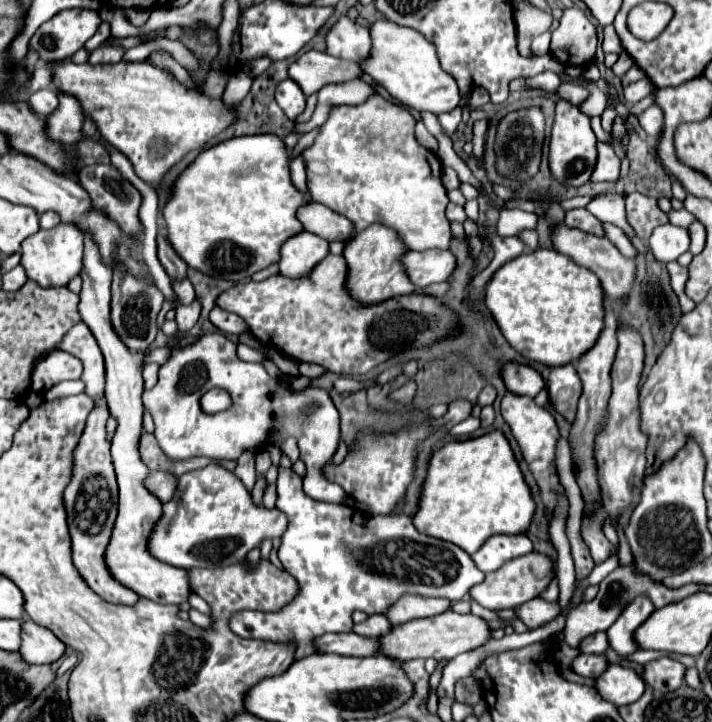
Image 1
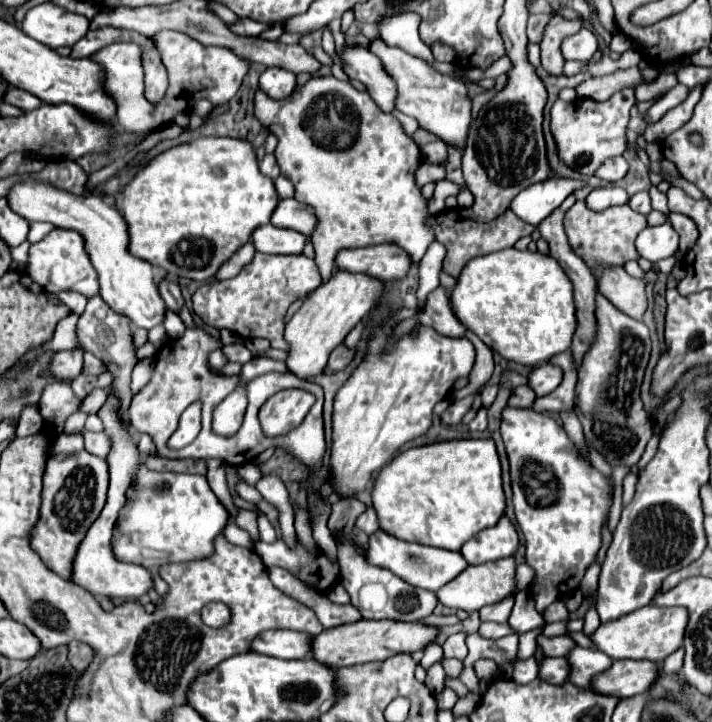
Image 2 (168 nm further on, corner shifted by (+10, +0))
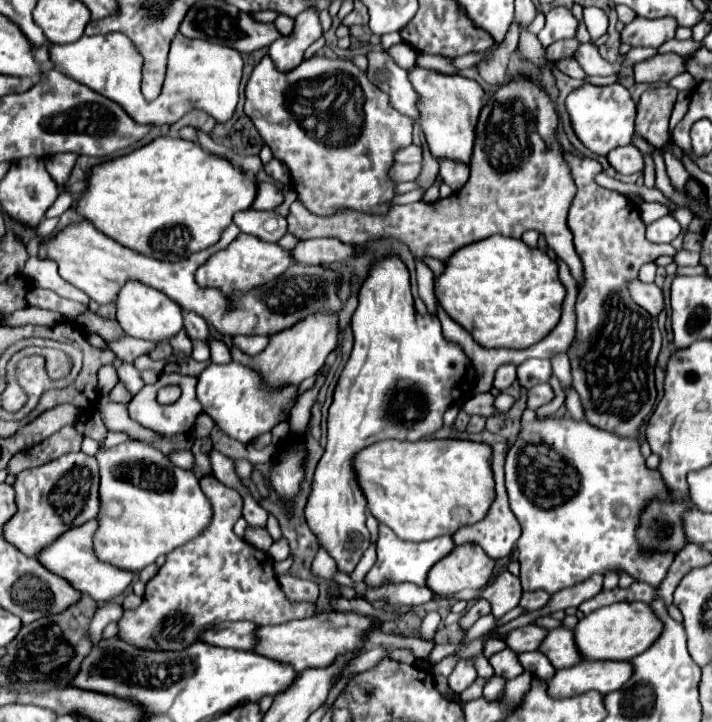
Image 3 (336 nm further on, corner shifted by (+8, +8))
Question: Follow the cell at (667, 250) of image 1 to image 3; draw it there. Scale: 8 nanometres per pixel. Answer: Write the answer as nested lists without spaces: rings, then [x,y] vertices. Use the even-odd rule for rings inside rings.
[[[664,216],[646,228],[646,238],[654,244],[668,244],[680,234],[680,224],[672,216]]]

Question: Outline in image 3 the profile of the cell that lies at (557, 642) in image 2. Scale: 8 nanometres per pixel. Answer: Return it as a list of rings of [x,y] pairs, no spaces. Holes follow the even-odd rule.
[[[528,624],[528,626],[522,626],[522,628],[516,628],[508,634],[506,638],[506,646],[512,648],[514,652],[528,652],[528,650],[538,650],[540,644],[544,642],[546,638],[546,630],[544,628],[538,628],[534,624]]]

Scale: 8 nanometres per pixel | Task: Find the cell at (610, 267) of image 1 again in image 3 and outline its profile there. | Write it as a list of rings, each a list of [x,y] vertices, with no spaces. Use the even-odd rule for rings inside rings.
[[[638,278],[628,282],[628,292],[632,296],[632,300],[642,306],[644,310],[648,310],[652,316],[658,316],[658,312],[664,308],[664,298],[662,298],[662,290],[656,284],[646,284],[640,282]]]

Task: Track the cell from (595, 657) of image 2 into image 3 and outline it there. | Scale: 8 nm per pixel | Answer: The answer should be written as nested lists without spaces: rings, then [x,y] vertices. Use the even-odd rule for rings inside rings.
[[[564,628],[548,630],[548,638],[544,646],[540,646],[540,652],[544,652],[554,668],[572,668],[578,662],[582,662],[582,654],[576,646],[574,632]]]

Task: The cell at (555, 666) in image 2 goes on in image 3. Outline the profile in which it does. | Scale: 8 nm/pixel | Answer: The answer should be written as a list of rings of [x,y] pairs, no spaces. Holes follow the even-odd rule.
[[[540,650],[518,654],[518,658],[526,670],[532,670],[532,674],[542,680],[550,680],[556,674],[556,668],[550,664],[550,660]]]

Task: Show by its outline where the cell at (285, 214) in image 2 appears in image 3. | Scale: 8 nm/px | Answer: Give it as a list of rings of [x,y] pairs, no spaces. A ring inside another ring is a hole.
[[[260,182],[260,194],[256,196],[254,210],[276,210],[284,202],[280,188],[270,182]]]

